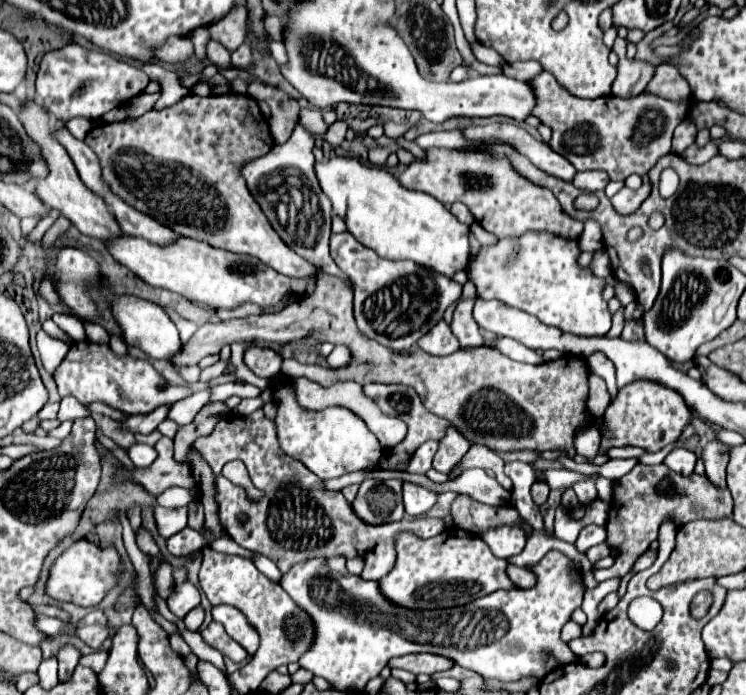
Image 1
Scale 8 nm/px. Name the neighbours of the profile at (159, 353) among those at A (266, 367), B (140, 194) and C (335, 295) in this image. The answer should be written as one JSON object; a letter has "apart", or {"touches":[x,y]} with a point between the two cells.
{"A":"apart","B":"apart","C":{"touches":[179,352]}}

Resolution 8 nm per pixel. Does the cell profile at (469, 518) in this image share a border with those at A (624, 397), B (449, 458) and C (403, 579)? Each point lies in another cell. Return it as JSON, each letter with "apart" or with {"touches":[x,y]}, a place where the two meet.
{"A":"apart","B":"apart","C":{"touches":[468,531]}}

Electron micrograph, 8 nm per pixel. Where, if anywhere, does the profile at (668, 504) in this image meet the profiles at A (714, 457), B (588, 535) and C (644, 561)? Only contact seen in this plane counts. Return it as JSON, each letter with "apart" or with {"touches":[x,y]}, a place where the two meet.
{"A":{"touches":[713,484]},"B":{"touches":[606,533]},"C":{"touches":[637,558]}}

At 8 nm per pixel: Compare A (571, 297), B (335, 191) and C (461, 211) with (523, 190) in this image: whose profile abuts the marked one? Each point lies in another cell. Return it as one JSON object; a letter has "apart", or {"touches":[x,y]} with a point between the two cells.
{"A":{"touches":[539,232]},"B":{"touches":[421,191]},"C":{"touches":[466,206]}}

